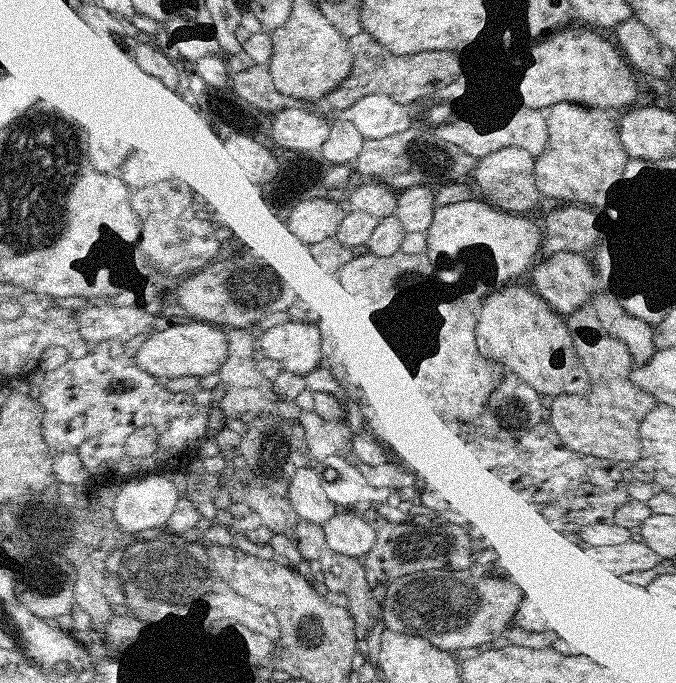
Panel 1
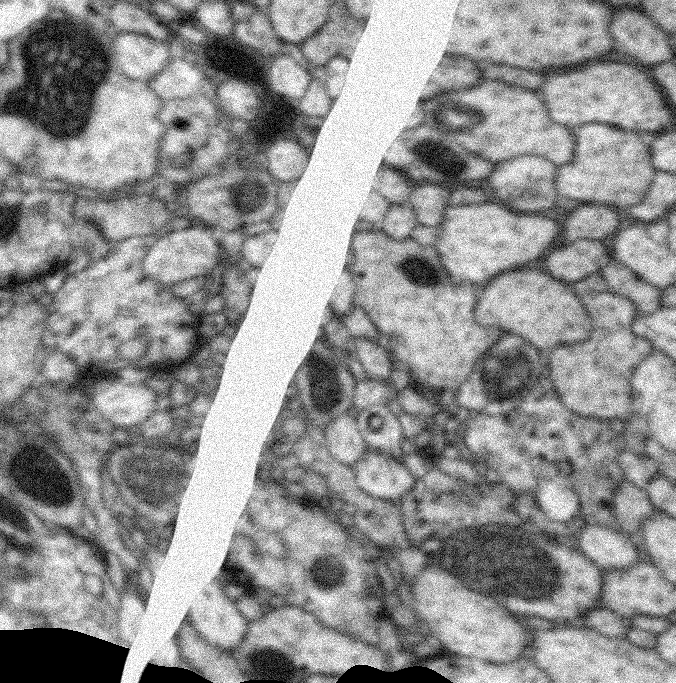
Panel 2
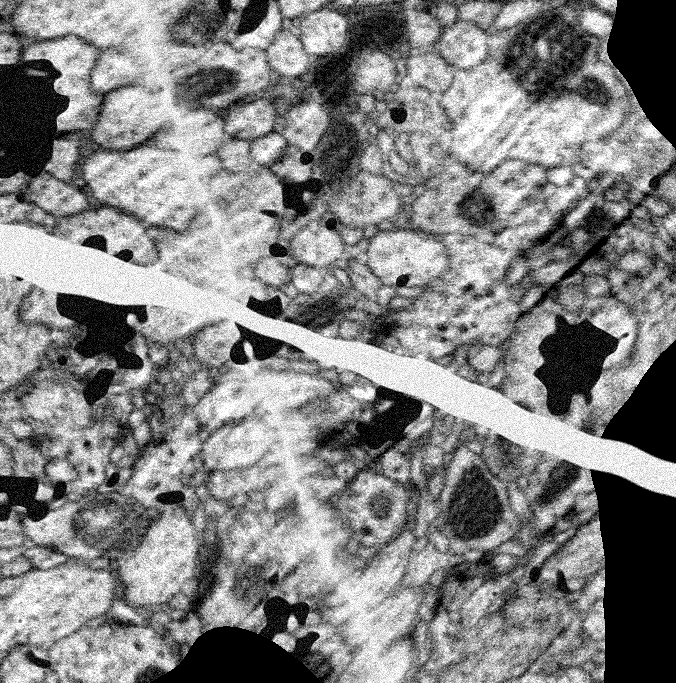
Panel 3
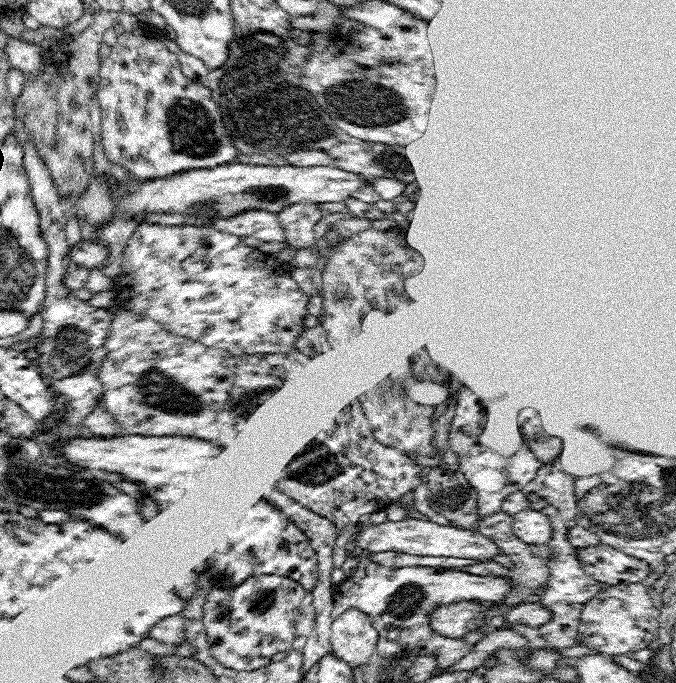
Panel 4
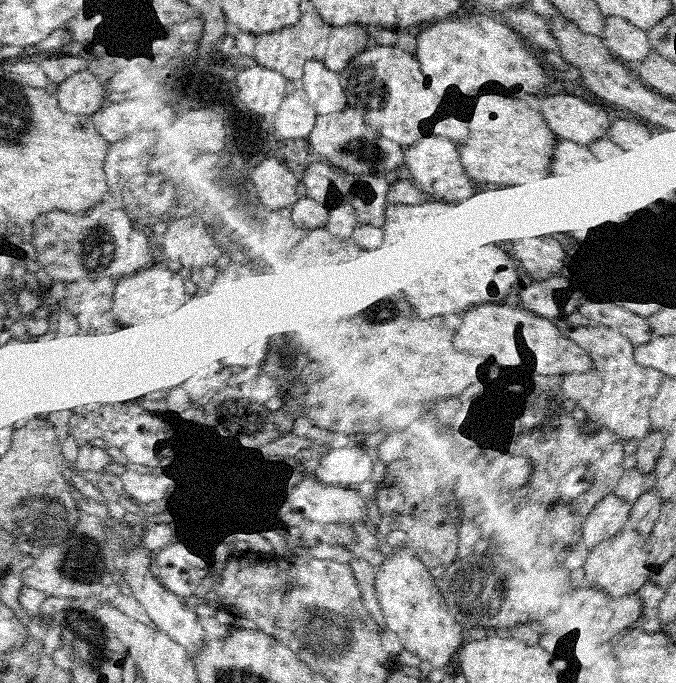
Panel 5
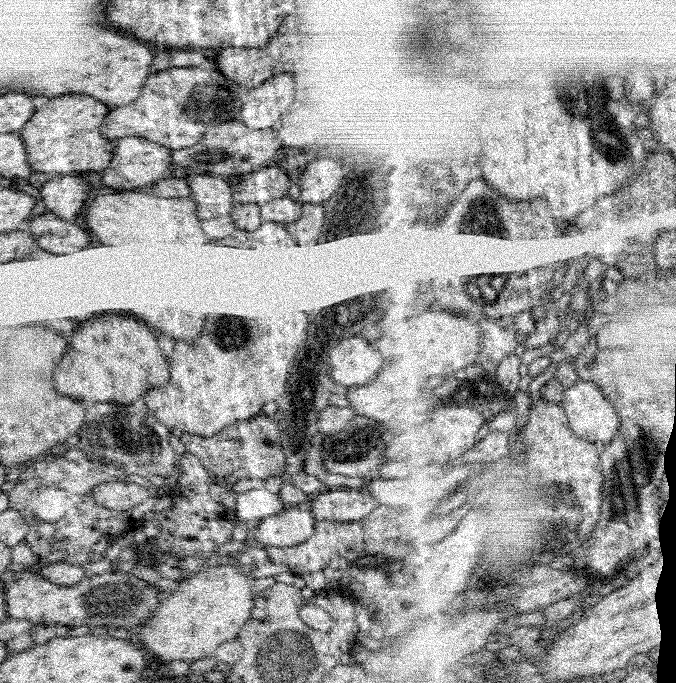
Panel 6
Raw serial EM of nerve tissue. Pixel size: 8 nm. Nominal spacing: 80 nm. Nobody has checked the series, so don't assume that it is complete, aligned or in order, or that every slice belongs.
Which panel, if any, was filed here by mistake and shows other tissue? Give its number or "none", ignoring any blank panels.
4

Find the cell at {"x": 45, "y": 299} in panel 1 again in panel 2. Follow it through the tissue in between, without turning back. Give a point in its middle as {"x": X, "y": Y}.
{"x": 26, "y": 247}

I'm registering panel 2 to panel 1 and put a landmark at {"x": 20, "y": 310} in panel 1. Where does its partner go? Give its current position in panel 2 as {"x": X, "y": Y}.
{"x": 53, "y": 206}

